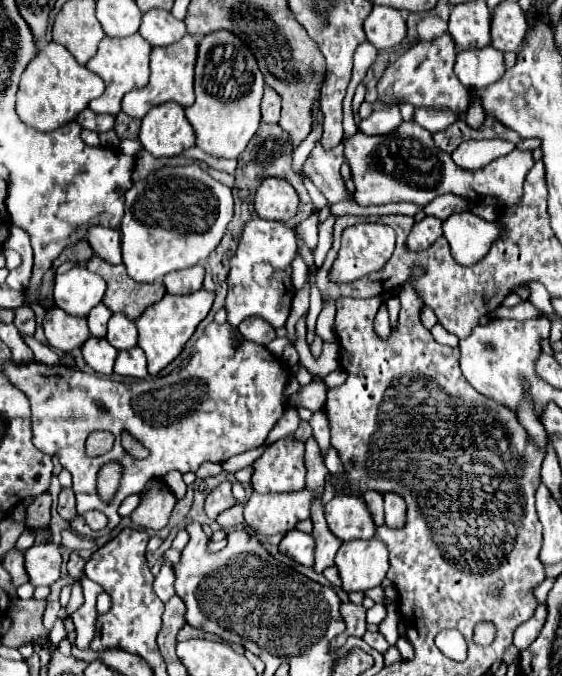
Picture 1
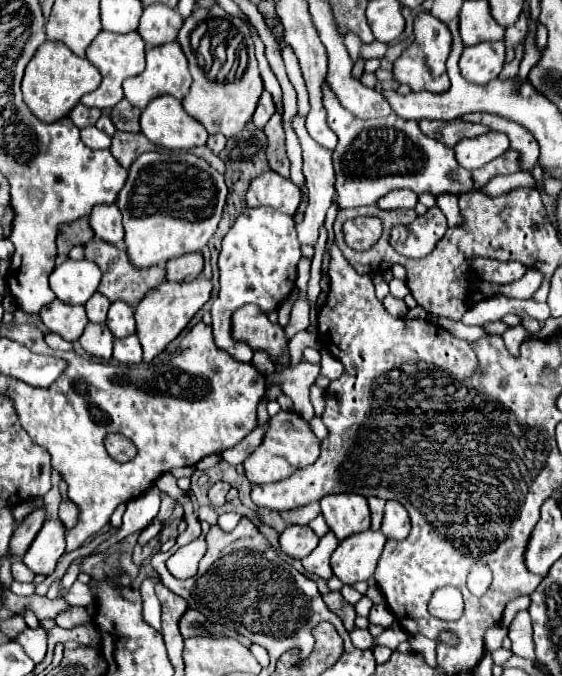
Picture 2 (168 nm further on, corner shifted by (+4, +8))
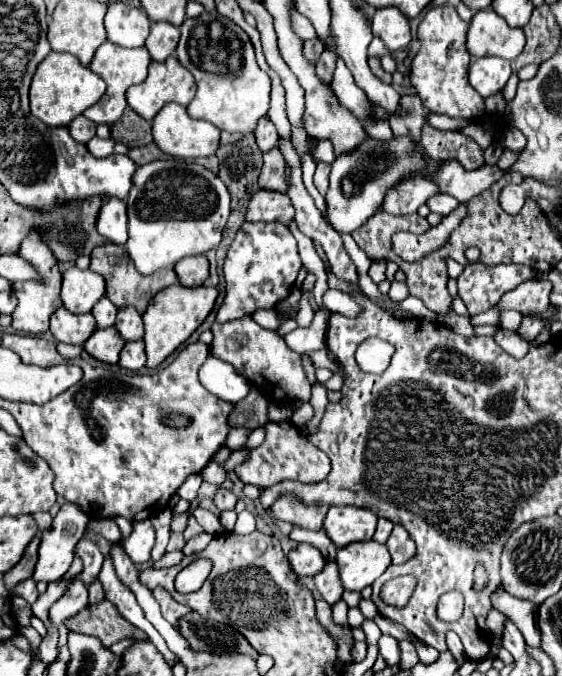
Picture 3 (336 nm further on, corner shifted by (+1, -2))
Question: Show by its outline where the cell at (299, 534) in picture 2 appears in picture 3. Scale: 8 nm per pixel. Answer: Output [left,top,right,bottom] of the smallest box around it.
[289,543,325,577]

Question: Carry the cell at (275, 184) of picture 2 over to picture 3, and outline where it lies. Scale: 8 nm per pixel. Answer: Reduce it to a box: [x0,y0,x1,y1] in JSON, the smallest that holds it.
[247,189,293,225]

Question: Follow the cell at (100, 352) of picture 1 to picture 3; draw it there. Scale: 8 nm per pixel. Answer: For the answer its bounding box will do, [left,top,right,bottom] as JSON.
[85,327,125,365]

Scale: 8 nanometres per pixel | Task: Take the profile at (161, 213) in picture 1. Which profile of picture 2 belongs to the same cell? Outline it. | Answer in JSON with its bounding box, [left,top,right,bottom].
[118,151,226,267]

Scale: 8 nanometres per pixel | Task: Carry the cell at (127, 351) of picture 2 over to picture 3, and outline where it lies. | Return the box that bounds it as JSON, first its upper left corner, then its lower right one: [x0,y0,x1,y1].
[119,341,145,371]

